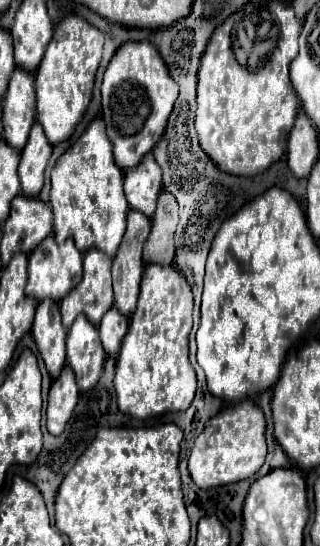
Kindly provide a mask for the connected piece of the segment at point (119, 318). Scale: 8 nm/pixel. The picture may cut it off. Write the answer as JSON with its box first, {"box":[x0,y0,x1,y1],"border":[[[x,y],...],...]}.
{"box":[98,307,128,355],"border":[[[112,307],[104,317],[98,327],[100,331],[100,341],[104,345],[104,351],[108,355],[116,355],[120,351],[124,333],[128,331],[128,317],[124,317],[116,307]]]}

